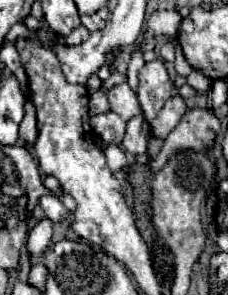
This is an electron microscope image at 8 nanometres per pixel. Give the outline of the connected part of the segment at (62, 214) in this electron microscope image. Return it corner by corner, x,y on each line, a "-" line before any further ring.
48,195
48,197
42,197
40,199
40,207
44,209
44,213
46,213
46,217
48,219
52,219
54,223
60,223
60,221
64,221
64,219
68,219
68,209
60,203
60,199
58,197
52,197
52,195

